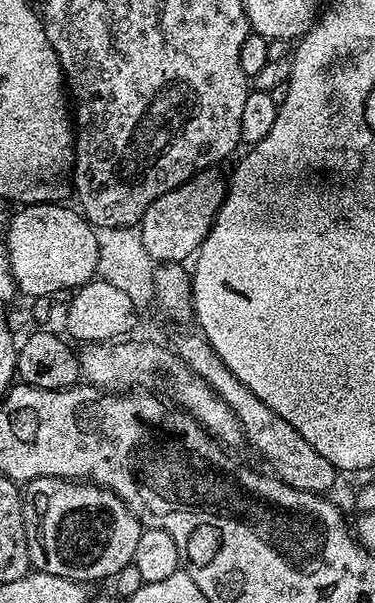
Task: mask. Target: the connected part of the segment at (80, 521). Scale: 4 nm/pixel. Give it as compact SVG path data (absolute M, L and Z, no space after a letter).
M34 478L25 483L22 511L31 567L52 576L64 576L73 582L95 584L101 578L113 579L122 568L133 563L136 544L144 529L143 523L138 521L138 515L123 498L85 480Z

